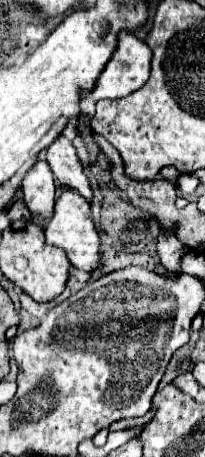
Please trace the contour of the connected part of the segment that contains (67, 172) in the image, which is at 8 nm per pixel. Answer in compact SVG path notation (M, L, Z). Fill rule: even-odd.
M63 135L57 137L57 141L47 149L45 159L47 159L55 179L61 185L79 191L91 203L91 199L93 199L91 183L89 183L89 179L85 175L83 163L77 157L77 151L75 151L75 147L73 147L73 143L69 139L65 139Z

